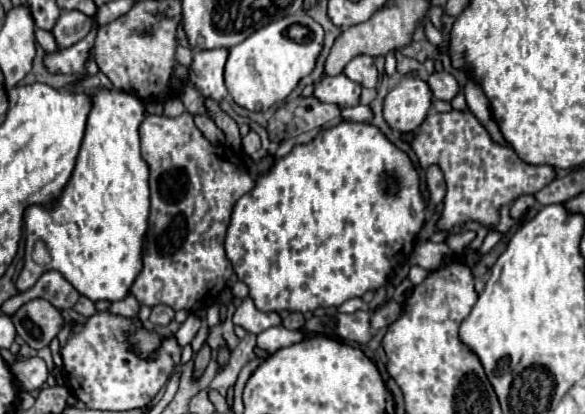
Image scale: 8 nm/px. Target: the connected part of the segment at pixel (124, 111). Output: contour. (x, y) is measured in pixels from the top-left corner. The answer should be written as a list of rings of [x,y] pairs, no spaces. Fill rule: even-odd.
[[[98,89],[90,95],[92,109],[88,113],[86,133],[82,139],[80,153],[76,157],[76,167],[70,181],[62,189],[60,197],[52,207],[28,205],[24,211],[24,231],[26,231],[26,257],[24,269],[18,275],[18,291],[28,291],[42,273],[56,269],[60,271],[82,295],[92,301],[120,301],[128,295],[130,283],[136,279],[142,267],[142,237],[148,227],[150,213],[150,193],[148,193],[148,165],[140,155],[140,135],[138,127],[144,119],[144,105],[132,93],[120,93],[116,89]],[[36,241],[44,241],[50,253],[48,265],[38,265],[32,261],[32,249]]]

